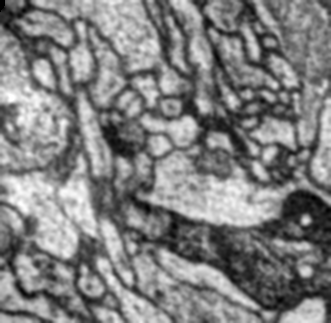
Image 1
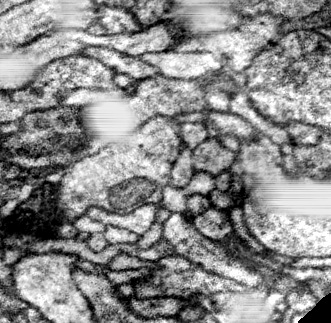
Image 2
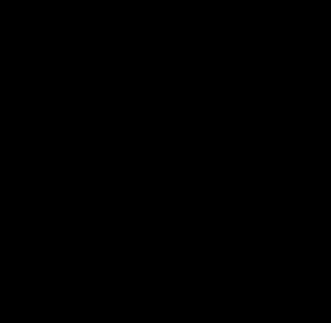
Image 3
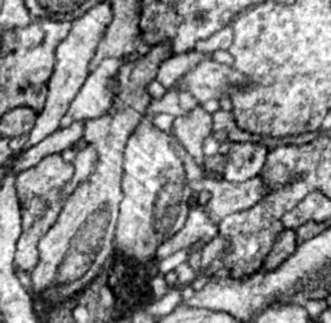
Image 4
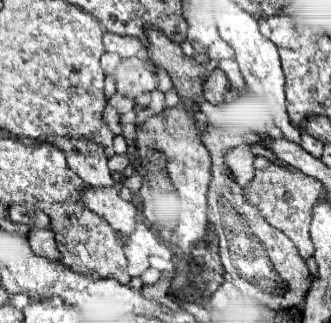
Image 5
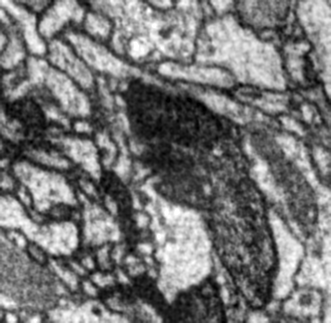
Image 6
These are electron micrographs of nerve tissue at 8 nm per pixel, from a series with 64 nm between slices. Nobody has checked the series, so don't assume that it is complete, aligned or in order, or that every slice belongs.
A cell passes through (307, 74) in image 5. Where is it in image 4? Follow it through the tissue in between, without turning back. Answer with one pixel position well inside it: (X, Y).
(28, 53)

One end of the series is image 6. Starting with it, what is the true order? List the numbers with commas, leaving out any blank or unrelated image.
6, 1, 2, 4, 5

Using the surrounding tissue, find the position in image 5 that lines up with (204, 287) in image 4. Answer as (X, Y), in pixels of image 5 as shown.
(126, 287)

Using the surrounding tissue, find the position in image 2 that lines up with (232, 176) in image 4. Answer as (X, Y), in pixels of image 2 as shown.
(194, 223)

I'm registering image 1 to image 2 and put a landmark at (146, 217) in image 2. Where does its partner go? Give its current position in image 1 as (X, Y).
(220, 138)

